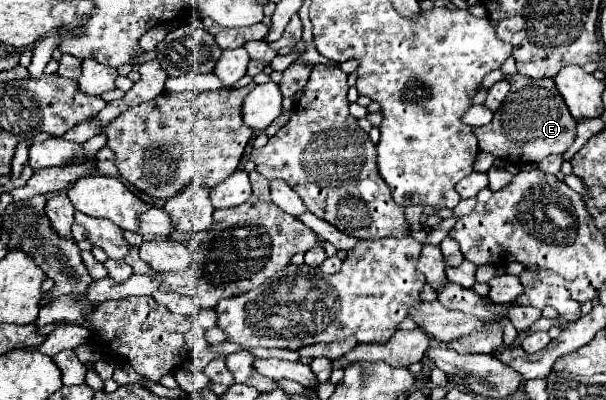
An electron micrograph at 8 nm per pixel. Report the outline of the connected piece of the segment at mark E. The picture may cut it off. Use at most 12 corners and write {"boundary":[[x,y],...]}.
{"boundary":[[508,76],[478,148],[514,164],[564,154],[576,120],[554,80]]}

